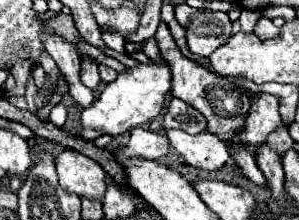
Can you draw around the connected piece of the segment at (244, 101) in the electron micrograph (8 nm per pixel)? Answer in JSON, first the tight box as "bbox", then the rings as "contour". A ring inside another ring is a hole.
{"bbox":[156,22,250,144],"contour":[[[160,22],[158,32],[156,32],[156,42],[158,48],[162,52],[162,58],[166,60],[170,72],[172,72],[172,96],[188,102],[190,106],[194,106],[200,114],[206,116],[208,120],[208,130],[216,136],[220,136],[226,144],[238,142],[236,140],[236,130],[240,130],[240,126],[244,126],[244,114],[248,114],[250,108],[250,98],[246,94],[244,88],[240,88],[236,84],[236,80],[220,76],[216,72],[210,72],[208,68],[200,66],[198,62],[192,62],[190,58],[186,58],[180,48],[176,46],[172,32],[168,28],[166,22]]]}

